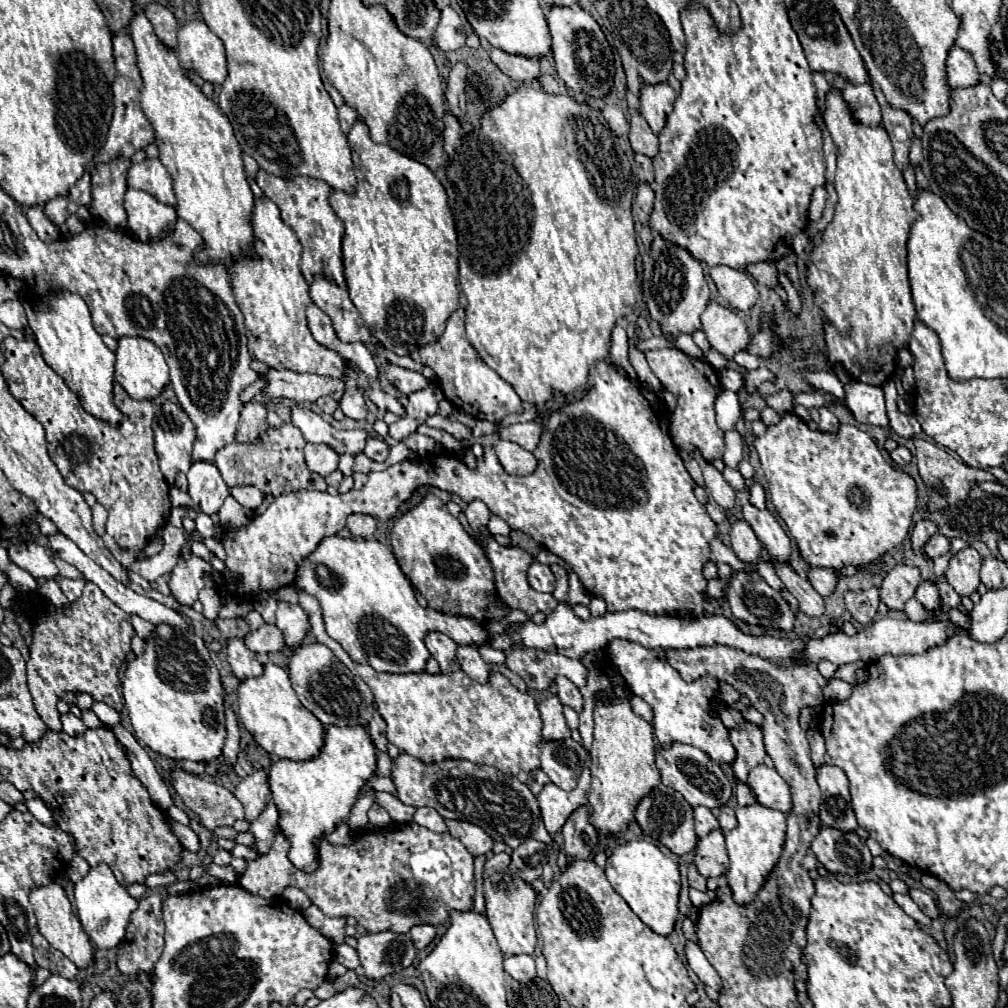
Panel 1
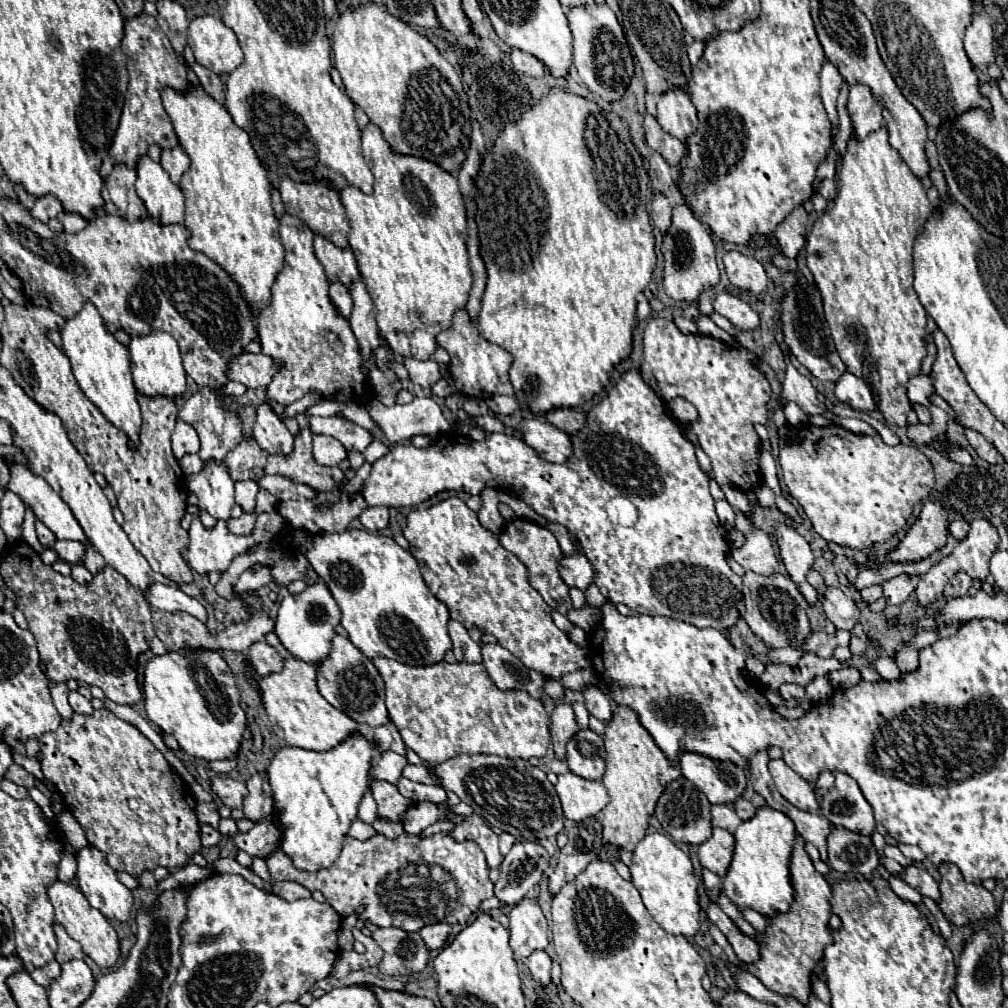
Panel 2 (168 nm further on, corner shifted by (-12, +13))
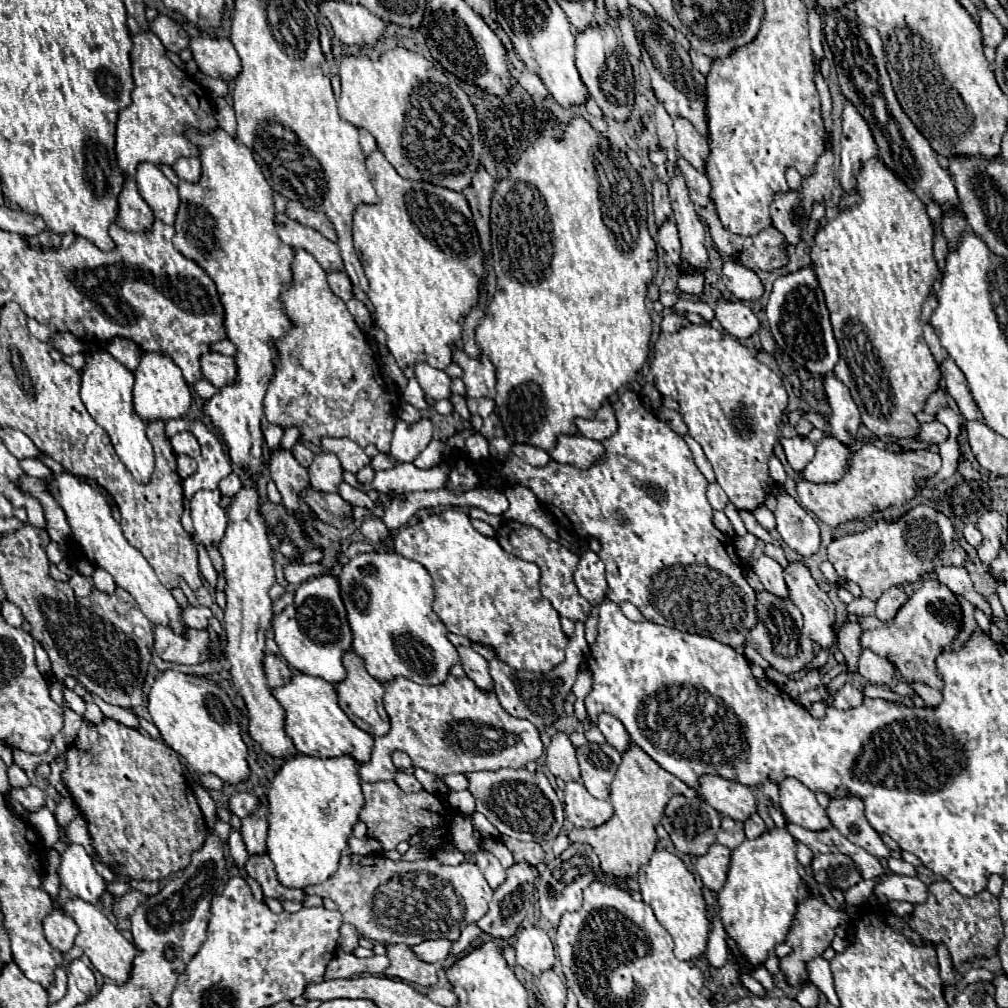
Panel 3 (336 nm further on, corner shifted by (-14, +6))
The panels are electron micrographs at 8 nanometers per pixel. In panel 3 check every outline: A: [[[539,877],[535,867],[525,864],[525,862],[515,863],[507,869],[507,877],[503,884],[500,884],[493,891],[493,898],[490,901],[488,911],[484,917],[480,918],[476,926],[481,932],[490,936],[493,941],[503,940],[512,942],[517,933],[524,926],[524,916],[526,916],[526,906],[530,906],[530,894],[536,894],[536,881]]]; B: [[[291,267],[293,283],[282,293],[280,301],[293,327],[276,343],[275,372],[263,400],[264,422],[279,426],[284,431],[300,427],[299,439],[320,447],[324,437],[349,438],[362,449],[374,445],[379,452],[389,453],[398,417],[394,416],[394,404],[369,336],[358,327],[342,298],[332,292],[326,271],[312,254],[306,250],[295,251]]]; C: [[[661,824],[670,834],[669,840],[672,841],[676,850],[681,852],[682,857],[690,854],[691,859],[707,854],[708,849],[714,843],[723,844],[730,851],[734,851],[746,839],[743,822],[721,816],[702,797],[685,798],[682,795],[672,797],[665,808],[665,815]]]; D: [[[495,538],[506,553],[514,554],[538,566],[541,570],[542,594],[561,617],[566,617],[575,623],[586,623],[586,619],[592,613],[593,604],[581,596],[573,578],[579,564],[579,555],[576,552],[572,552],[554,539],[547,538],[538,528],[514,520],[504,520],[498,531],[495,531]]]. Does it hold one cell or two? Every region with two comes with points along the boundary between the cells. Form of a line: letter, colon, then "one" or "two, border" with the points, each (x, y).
A: one
B: one
C: two, border (722, 816), (720, 818), (720, 827), (716, 833), (717, 842)
D: one

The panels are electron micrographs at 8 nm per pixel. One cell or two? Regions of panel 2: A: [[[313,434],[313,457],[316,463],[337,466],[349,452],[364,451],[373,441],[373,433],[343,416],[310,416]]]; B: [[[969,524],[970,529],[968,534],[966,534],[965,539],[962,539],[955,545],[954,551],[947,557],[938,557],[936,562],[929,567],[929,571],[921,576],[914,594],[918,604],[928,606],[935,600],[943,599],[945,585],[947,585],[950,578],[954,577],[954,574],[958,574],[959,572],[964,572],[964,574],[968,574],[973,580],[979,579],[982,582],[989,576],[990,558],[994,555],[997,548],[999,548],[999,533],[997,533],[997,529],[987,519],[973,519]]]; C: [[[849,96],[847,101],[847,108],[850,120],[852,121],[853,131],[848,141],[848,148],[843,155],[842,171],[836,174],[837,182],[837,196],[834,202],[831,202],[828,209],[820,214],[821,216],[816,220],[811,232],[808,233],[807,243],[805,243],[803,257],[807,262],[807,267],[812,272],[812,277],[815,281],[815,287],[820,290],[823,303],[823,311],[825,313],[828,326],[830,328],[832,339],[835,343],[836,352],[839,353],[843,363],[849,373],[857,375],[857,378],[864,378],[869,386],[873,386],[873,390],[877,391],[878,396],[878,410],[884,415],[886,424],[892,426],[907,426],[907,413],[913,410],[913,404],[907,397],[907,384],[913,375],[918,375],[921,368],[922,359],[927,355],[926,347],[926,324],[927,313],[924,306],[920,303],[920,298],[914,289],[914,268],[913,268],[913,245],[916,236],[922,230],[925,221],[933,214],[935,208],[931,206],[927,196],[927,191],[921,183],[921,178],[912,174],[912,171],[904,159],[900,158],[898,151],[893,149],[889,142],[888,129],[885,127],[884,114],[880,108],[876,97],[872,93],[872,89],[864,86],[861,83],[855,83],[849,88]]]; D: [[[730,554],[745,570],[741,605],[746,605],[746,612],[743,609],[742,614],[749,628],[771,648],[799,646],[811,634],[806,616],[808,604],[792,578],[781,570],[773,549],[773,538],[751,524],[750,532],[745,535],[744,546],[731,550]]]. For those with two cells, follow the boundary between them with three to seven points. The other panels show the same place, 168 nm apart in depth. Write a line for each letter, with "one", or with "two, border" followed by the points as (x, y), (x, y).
A: two, border (313, 434), (332, 436), (348, 452)
B: one
C: two, border (884, 126), (873, 130), (861, 138), (857, 137), (855, 133)
D: two, border (781, 570), (769, 574), (760, 574), (751, 570), (745, 571)

